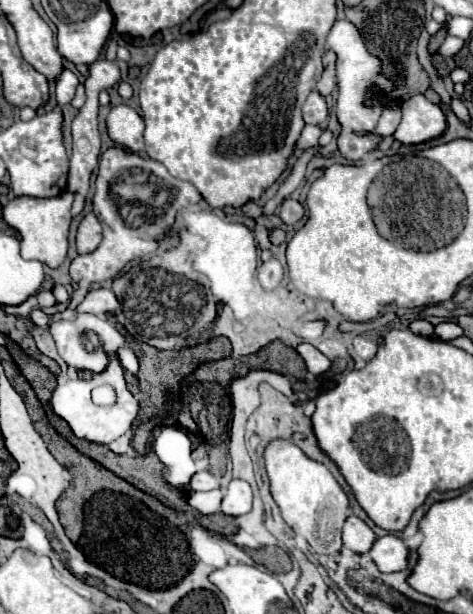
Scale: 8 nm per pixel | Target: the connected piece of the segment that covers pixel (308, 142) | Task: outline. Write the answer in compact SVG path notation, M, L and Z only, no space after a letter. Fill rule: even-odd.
M306 125L304 131L302 131L302 135L300 135L300 139L298 139L298 143L296 143L296 147L298 149L306 149L306 147L316 145L318 139L320 139L320 135L322 135L322 129L318 125Z

